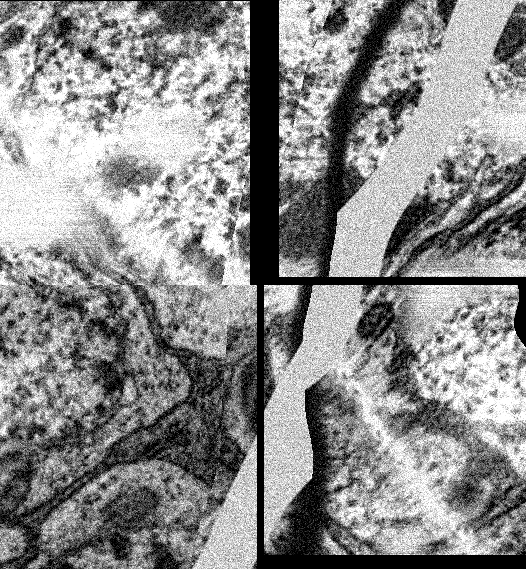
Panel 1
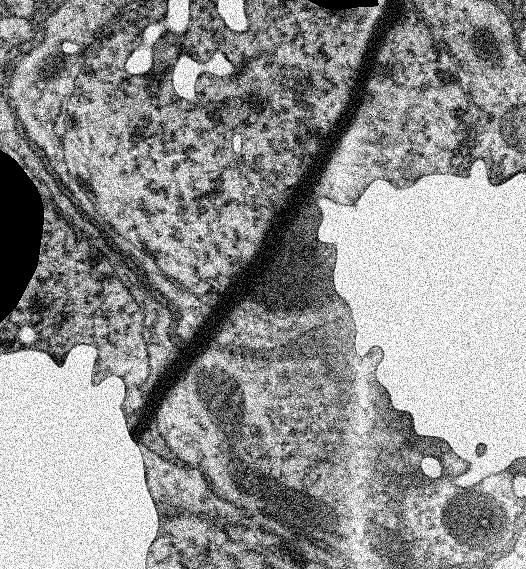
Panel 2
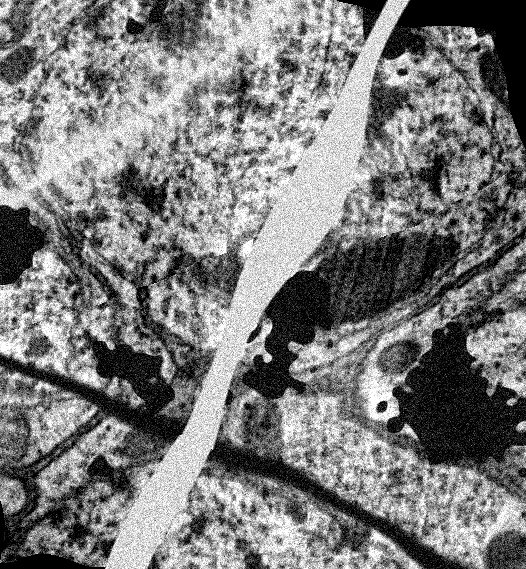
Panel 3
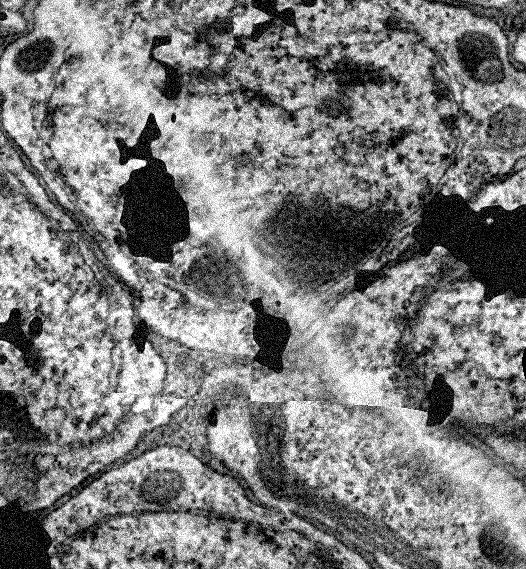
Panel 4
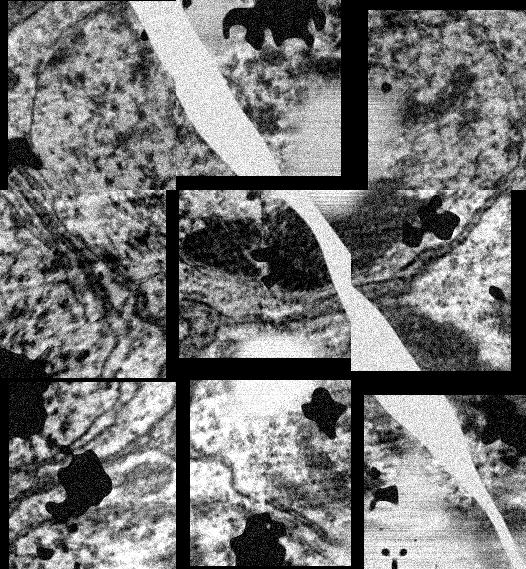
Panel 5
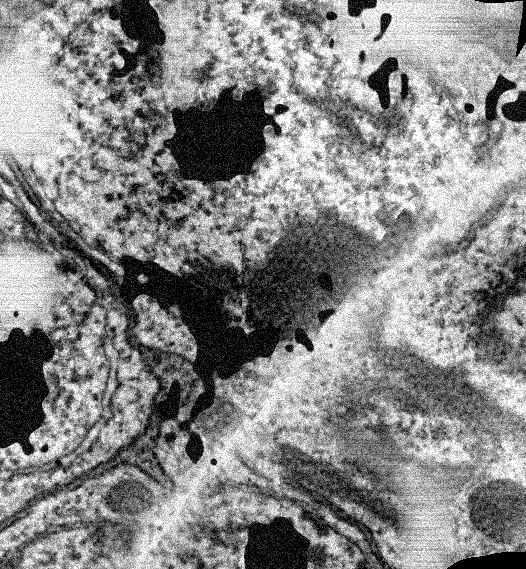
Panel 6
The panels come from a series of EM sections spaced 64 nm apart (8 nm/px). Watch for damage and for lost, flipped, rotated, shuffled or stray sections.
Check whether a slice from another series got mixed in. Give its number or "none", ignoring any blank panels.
none

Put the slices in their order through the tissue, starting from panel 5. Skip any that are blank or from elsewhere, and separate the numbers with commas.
5, 6, 2, 4, 3, 1

